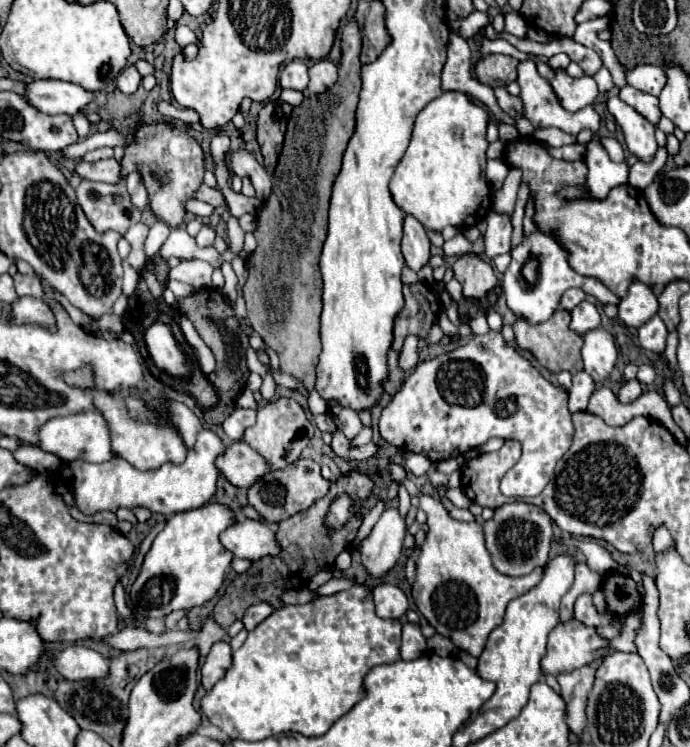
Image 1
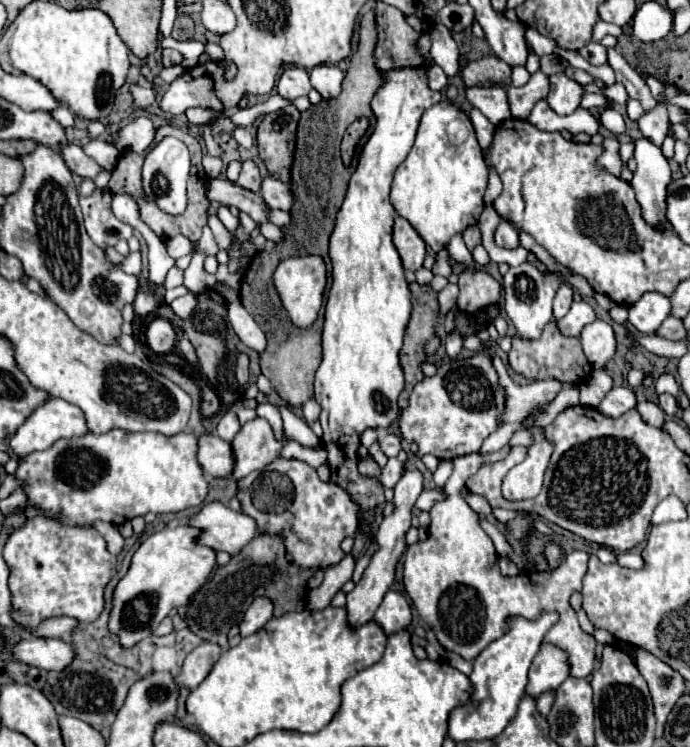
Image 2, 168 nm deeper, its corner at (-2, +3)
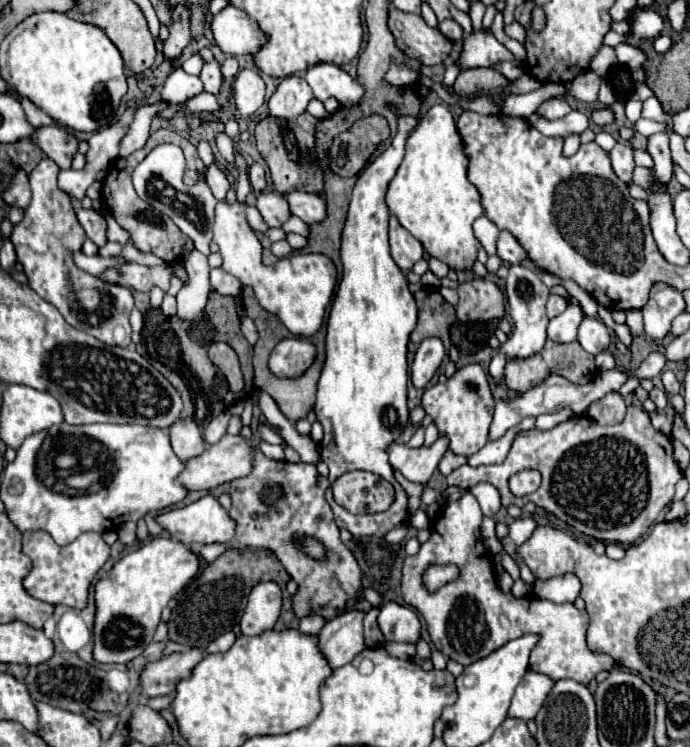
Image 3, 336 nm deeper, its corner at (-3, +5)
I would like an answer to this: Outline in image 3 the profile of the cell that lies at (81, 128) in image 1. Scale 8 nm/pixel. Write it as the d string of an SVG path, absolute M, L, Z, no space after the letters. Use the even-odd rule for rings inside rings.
M21 100L21 106L23 106L23 110L25 110L25 114L27 114L27 122L31 122L31 126L51 126L51 124L55 124L45 112L41 112L31 100Z

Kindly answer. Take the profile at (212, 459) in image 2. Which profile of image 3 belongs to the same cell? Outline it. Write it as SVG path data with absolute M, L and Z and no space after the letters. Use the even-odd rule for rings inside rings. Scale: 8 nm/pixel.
M193 418L173 422L169 426L169 438L171 438L171 448L183 462L193 456L199 456L205 450L201 428Z

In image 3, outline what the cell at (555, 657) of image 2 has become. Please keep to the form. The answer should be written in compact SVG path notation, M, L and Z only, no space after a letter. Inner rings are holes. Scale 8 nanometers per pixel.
M529 670L515 690L507 716L529 722L531 718L537 716L537 712L543 706L551 688L553 688L553 680L549 676Z

